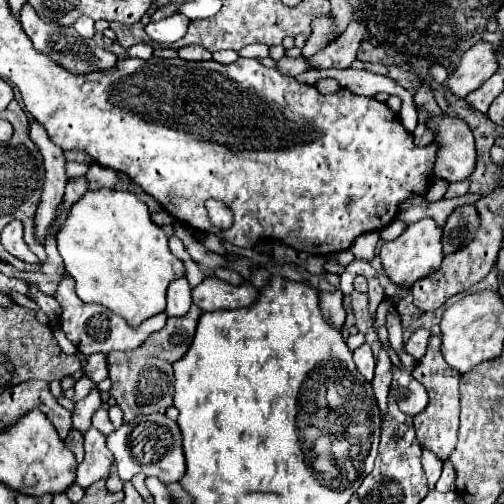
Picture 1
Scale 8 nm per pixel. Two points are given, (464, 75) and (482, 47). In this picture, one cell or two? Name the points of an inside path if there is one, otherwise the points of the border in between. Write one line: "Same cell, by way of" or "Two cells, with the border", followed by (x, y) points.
Same cell, by way of (469, 61)

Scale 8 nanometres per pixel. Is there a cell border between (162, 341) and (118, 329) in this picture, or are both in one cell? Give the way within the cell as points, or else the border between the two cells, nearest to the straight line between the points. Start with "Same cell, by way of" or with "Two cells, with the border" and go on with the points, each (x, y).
Two cells, with the border (107, 355), (114, 351), (129, 351), (141, 347), (141, 344), (149, 336), (157, 333), (165, 326), (168, 317)

